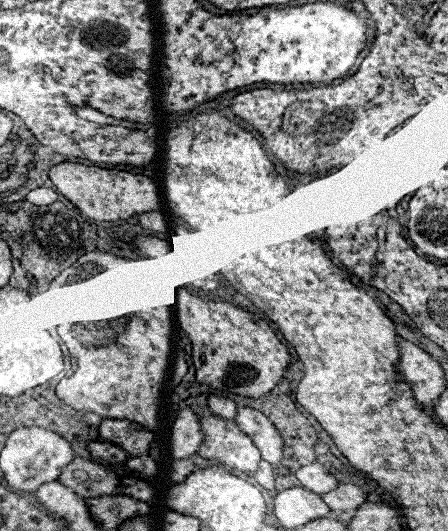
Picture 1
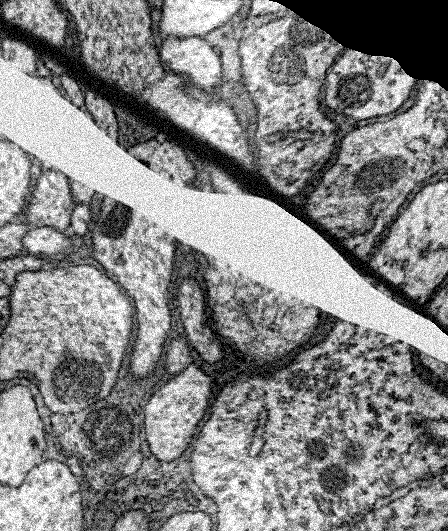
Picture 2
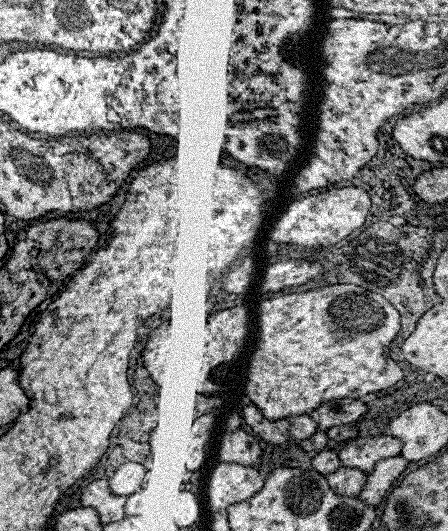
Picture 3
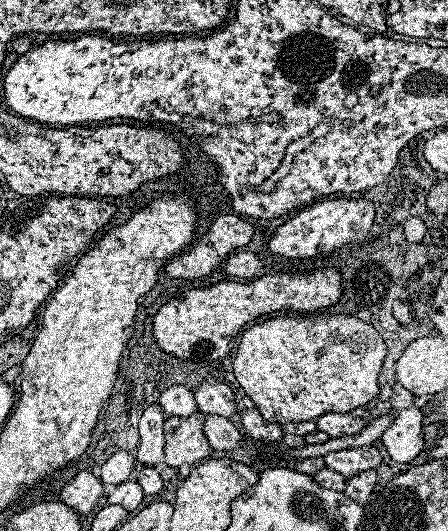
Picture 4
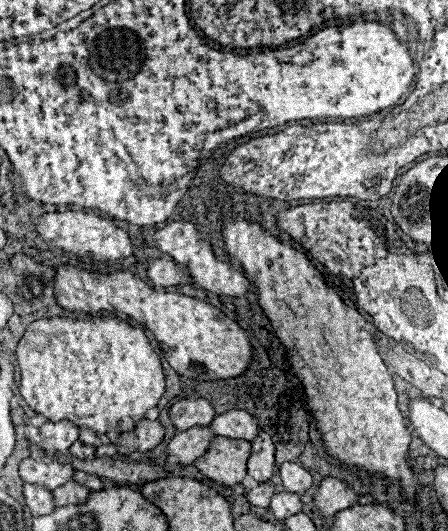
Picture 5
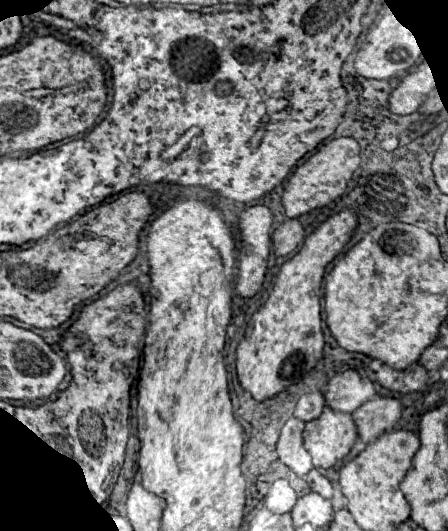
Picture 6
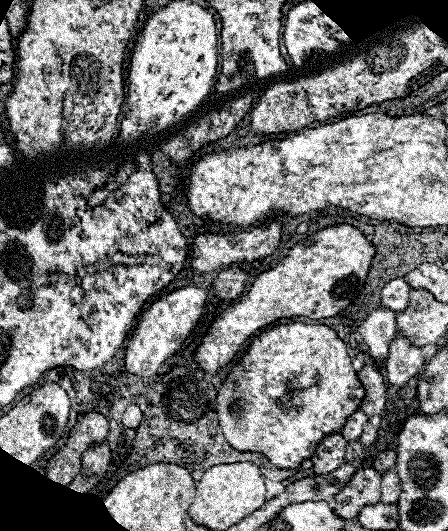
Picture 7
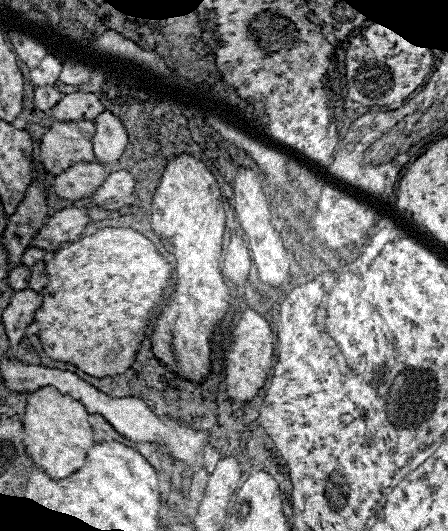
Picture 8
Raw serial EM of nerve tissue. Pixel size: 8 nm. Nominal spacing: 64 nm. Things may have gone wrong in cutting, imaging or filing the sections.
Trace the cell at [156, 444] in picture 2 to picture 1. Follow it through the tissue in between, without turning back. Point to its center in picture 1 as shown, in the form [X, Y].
[110, 194]

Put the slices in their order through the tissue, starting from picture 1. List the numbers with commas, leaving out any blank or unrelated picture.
1, 2, 3, 6, 7, 4, 5, 8

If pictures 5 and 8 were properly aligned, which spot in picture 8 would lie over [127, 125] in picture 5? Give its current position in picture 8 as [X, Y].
[358, 362]

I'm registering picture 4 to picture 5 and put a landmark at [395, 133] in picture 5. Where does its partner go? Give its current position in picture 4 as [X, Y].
[9, 136]

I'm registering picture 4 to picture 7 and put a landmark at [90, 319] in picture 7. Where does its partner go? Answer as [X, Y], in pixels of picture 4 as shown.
[357, 152]

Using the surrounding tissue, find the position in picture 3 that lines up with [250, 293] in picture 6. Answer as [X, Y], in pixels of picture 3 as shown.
[227, 291]

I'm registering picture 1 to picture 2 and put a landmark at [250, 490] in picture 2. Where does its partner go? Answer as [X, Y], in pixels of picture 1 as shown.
[42, 97]

